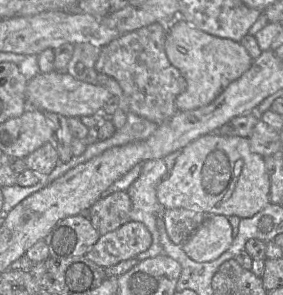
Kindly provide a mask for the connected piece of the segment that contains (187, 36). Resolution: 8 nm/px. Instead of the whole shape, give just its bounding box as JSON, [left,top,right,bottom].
[165,18,253,111]

